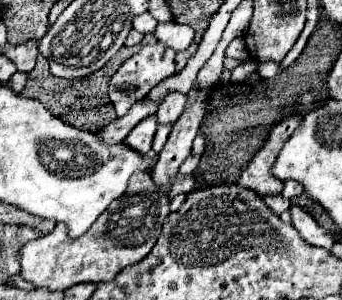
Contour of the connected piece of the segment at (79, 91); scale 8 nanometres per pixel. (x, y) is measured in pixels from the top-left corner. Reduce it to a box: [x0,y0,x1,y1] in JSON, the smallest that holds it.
[21,35,155,131]

